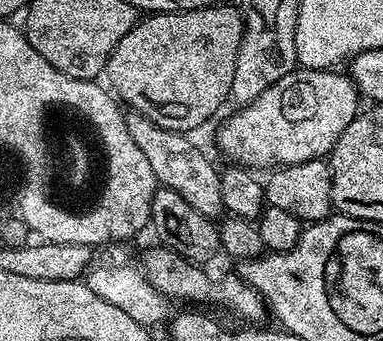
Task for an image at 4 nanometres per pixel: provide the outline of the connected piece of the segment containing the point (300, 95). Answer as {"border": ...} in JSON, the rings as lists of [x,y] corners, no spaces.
{"border":[[[297,67],[291,73],[282,75],[278,83],[266,87],[262,95],[258,95],[247,105],[239,106],[233,117],[225,119],[224,126],[216,137],[221,151],[229,157],[227,160],[245,167],[257,167],[256,165],[283,167],[303,161],[318,161],[327,158],[332,148],[336,146],[336,140],[342,135],[342,131],[346,131],[348,124],[356,118],[362,105],[360,90],[357,89],[351,76],[347,72],[336,72],[340,71]]]}

